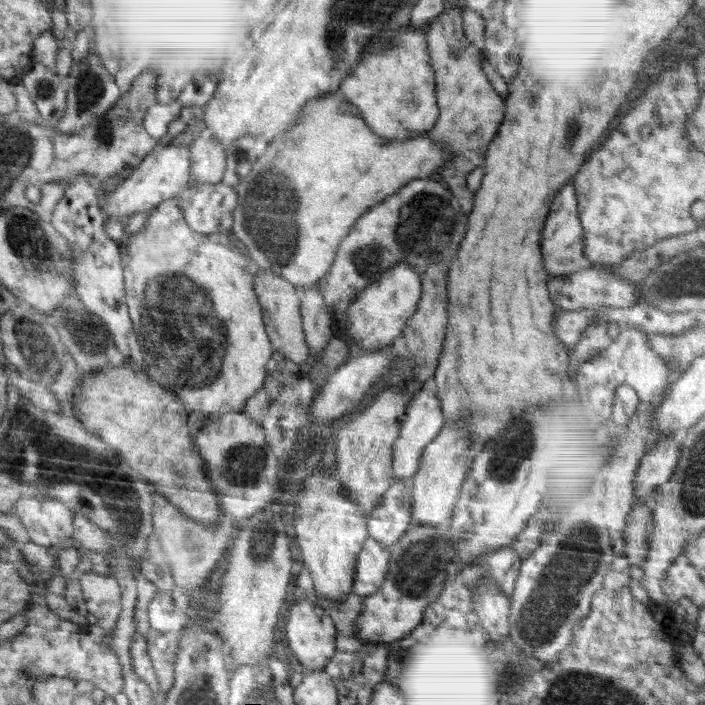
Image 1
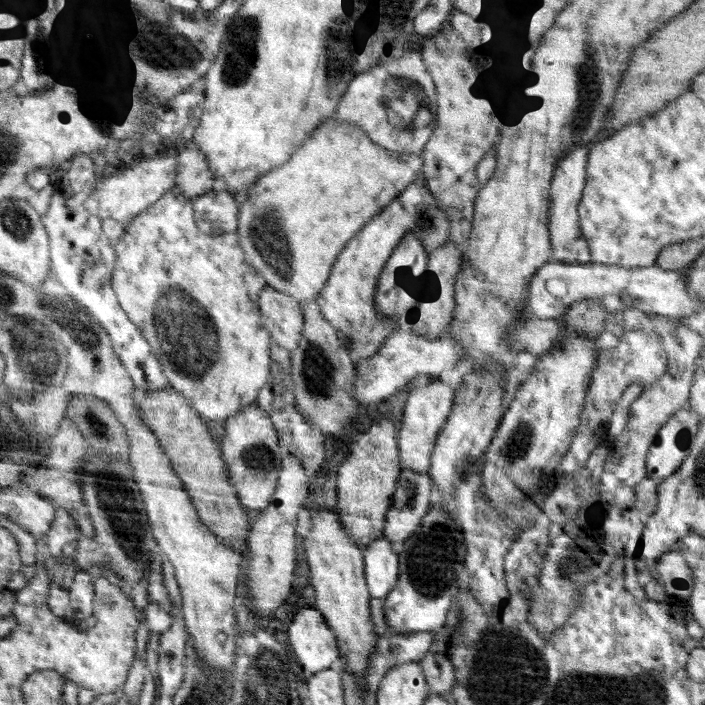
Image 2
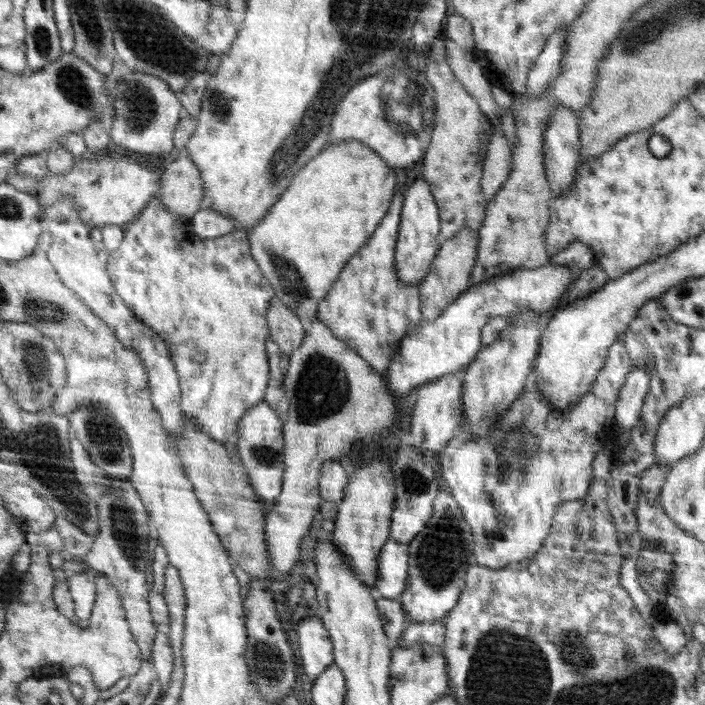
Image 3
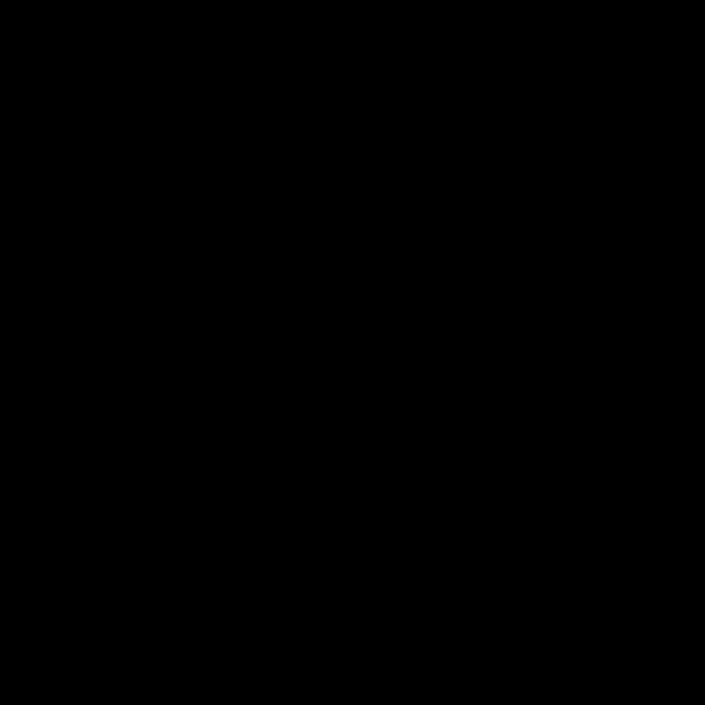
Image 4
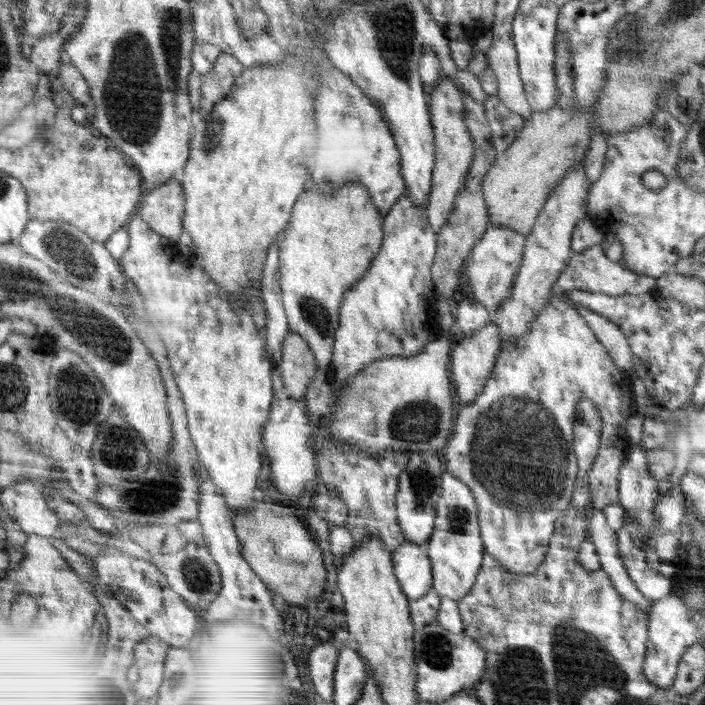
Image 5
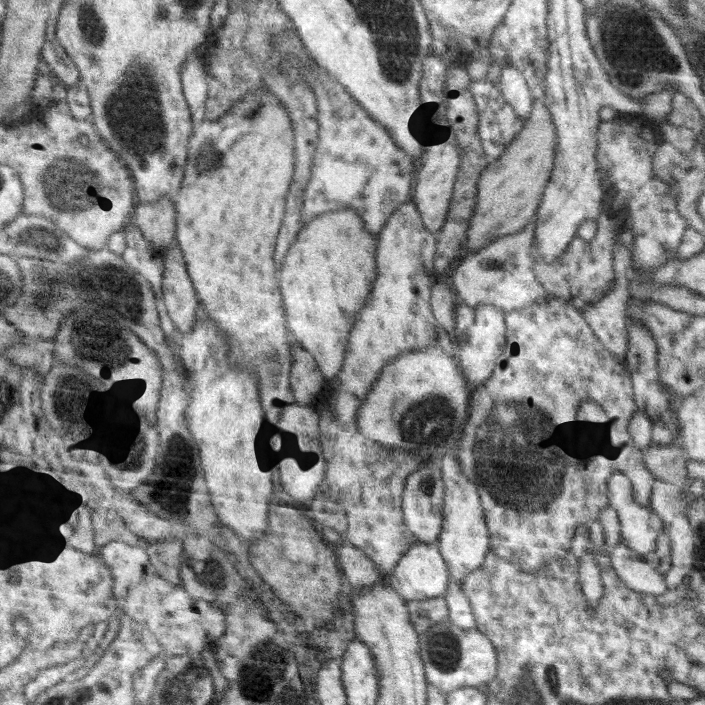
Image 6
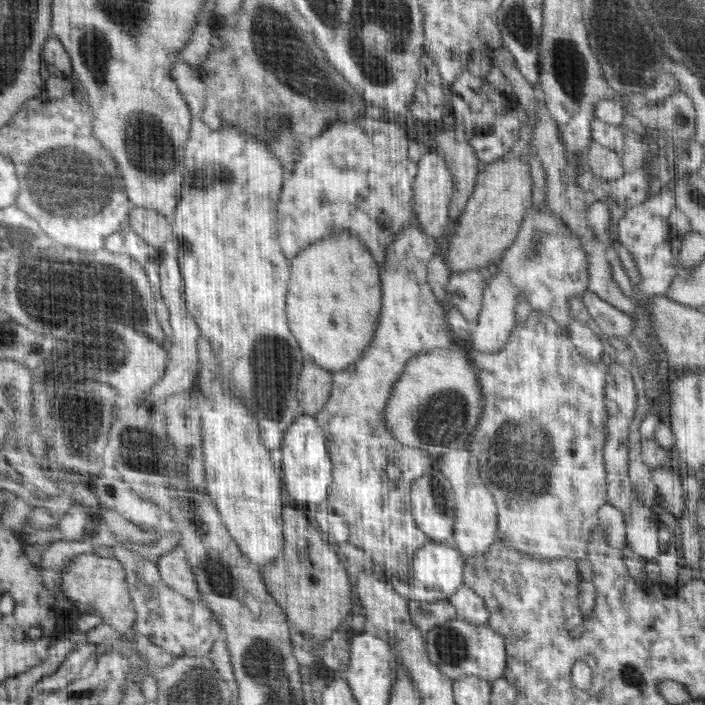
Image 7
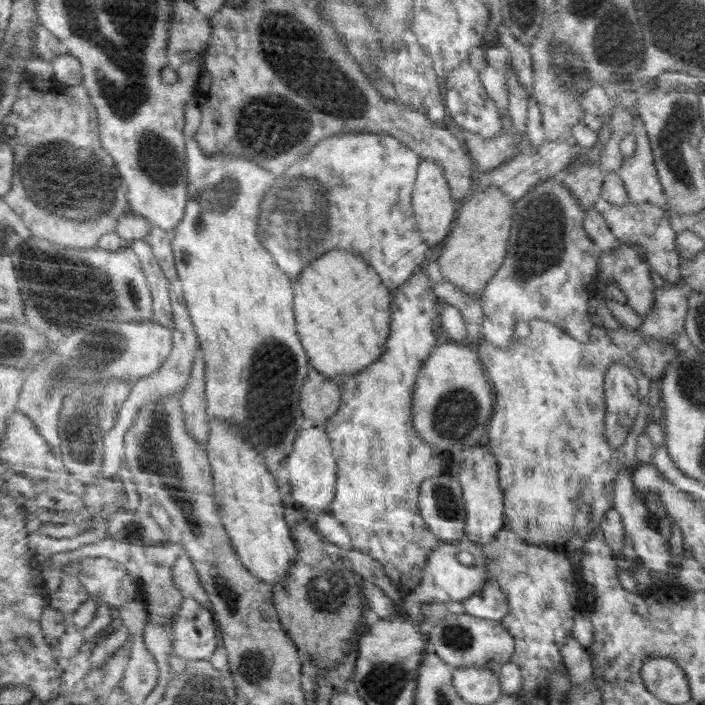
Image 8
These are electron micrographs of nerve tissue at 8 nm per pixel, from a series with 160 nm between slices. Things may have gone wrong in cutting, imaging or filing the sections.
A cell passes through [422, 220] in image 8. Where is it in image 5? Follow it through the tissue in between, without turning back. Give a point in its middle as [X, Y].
[455, 148]

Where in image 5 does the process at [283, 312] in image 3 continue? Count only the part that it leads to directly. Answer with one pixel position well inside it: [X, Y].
[298, 365]

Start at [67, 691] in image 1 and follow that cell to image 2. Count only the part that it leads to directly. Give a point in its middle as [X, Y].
[43, 690]

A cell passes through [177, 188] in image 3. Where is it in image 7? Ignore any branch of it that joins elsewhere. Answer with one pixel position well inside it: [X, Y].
[155, 229]

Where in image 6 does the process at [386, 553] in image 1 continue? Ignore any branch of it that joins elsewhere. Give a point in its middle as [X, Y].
[424, 575]

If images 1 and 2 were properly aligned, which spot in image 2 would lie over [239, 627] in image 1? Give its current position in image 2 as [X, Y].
[239, 627]

